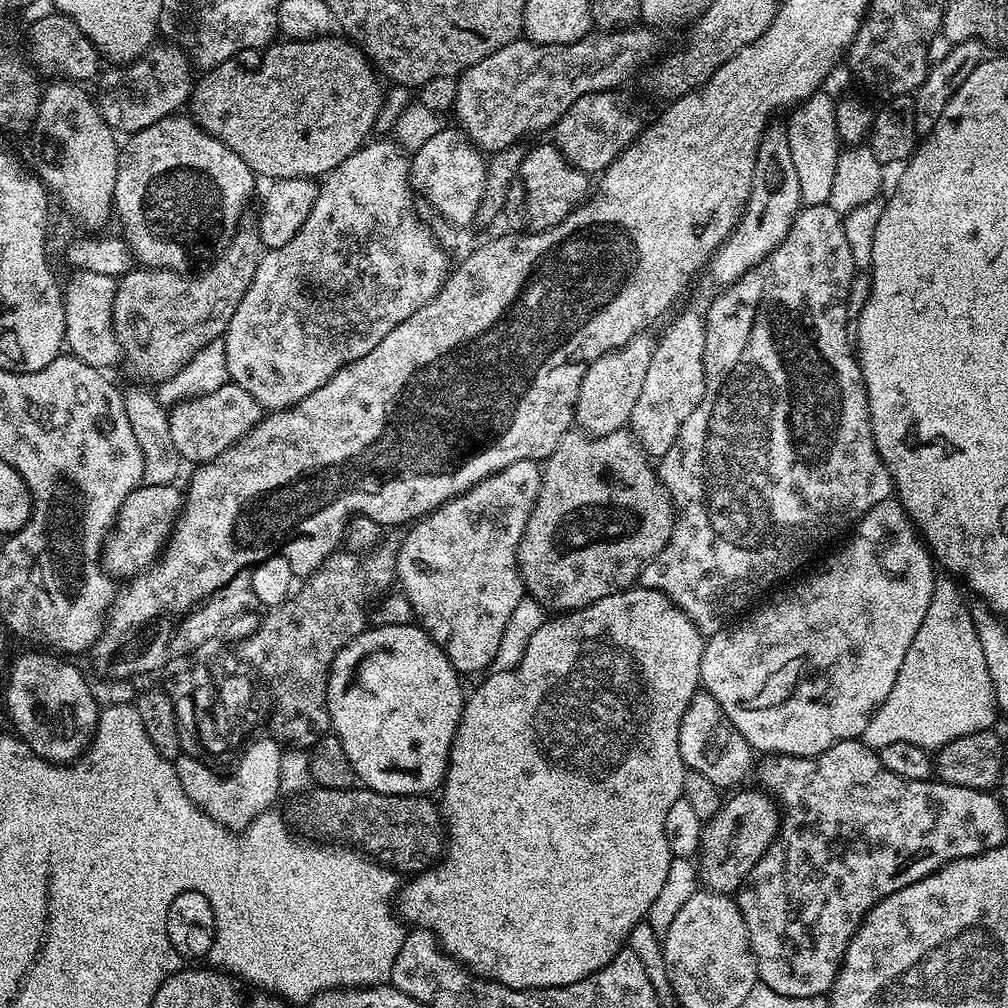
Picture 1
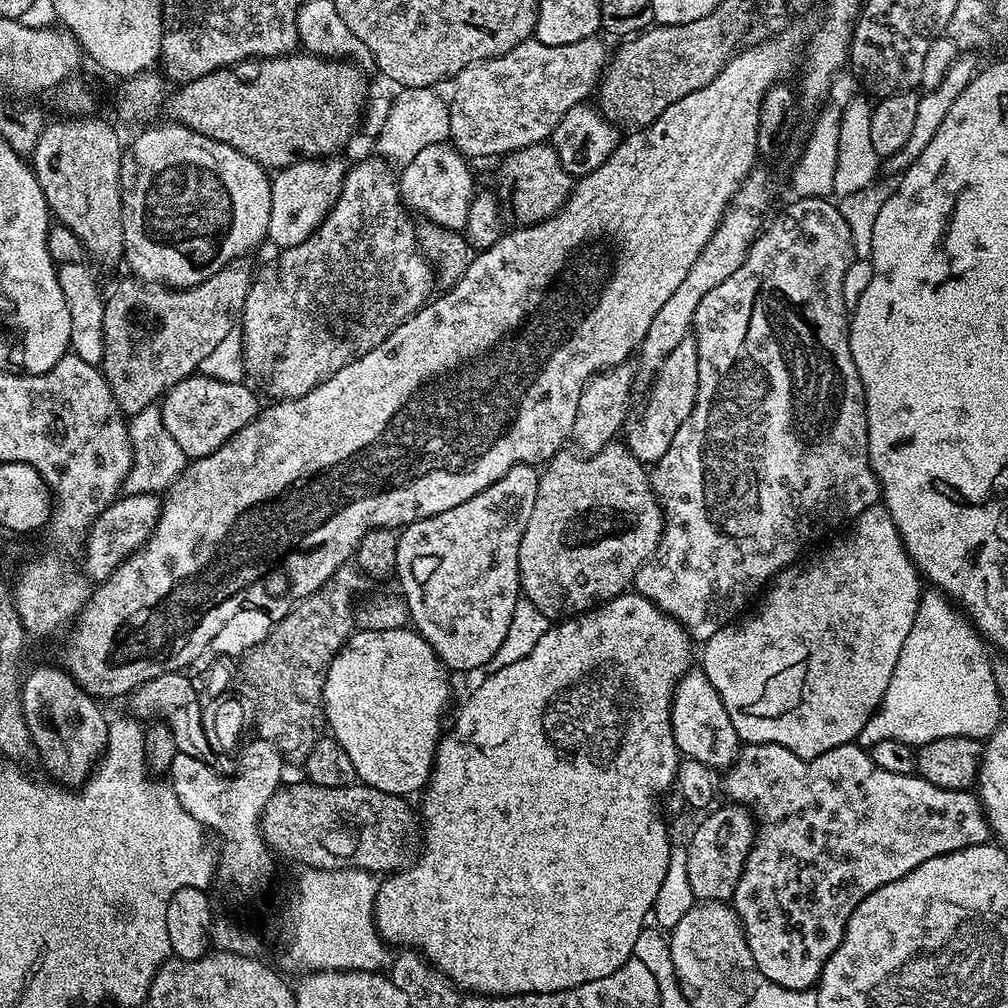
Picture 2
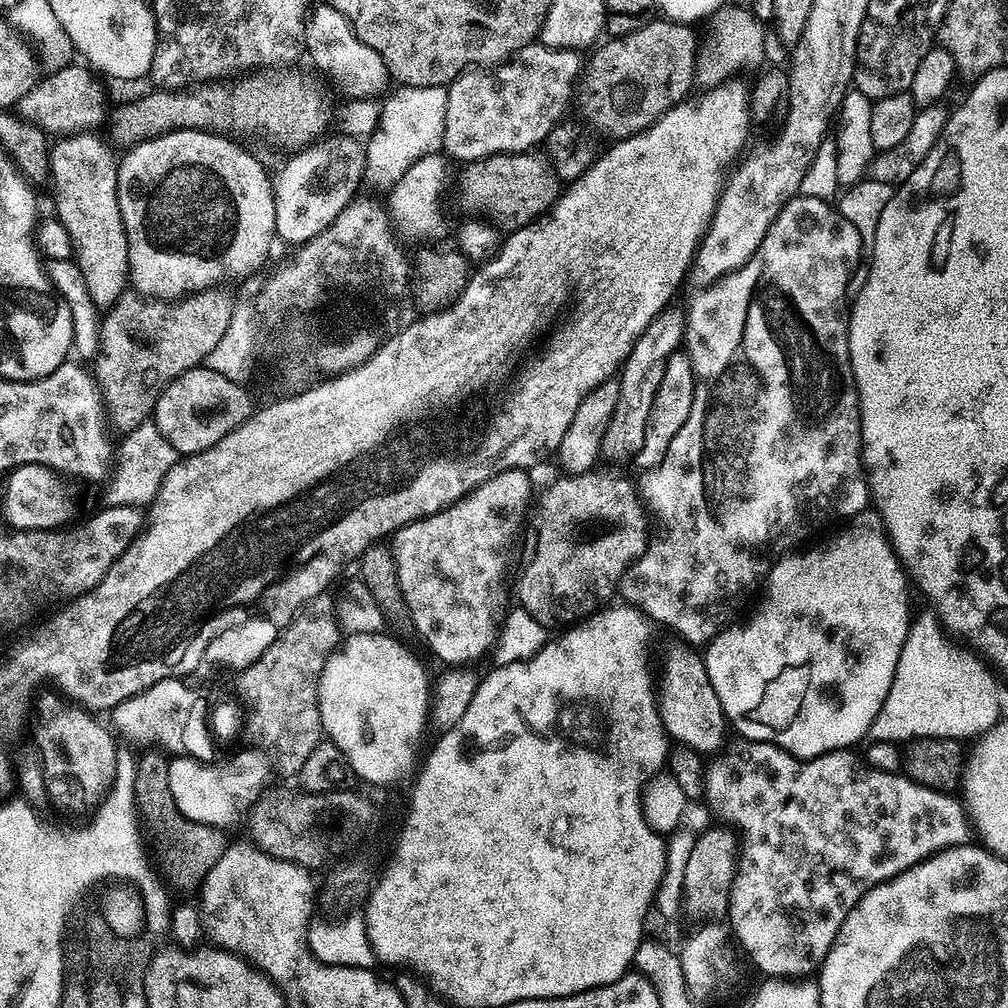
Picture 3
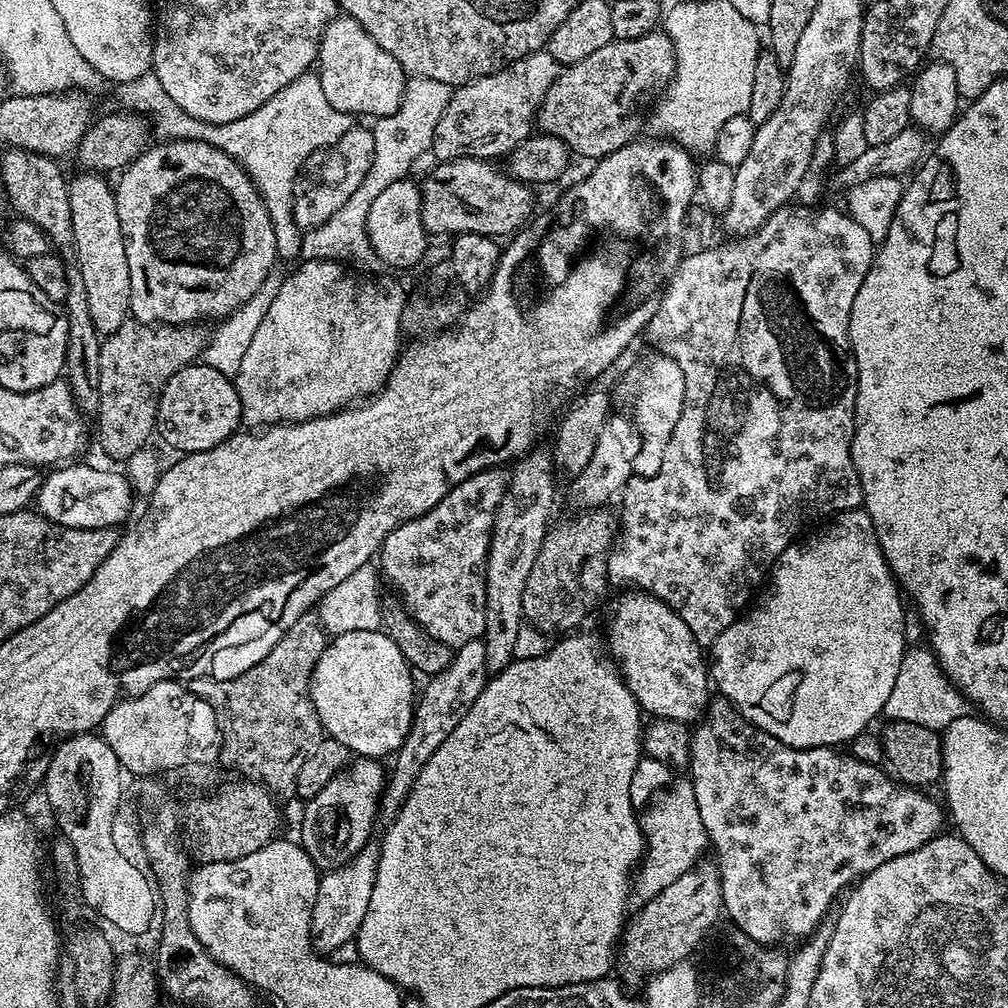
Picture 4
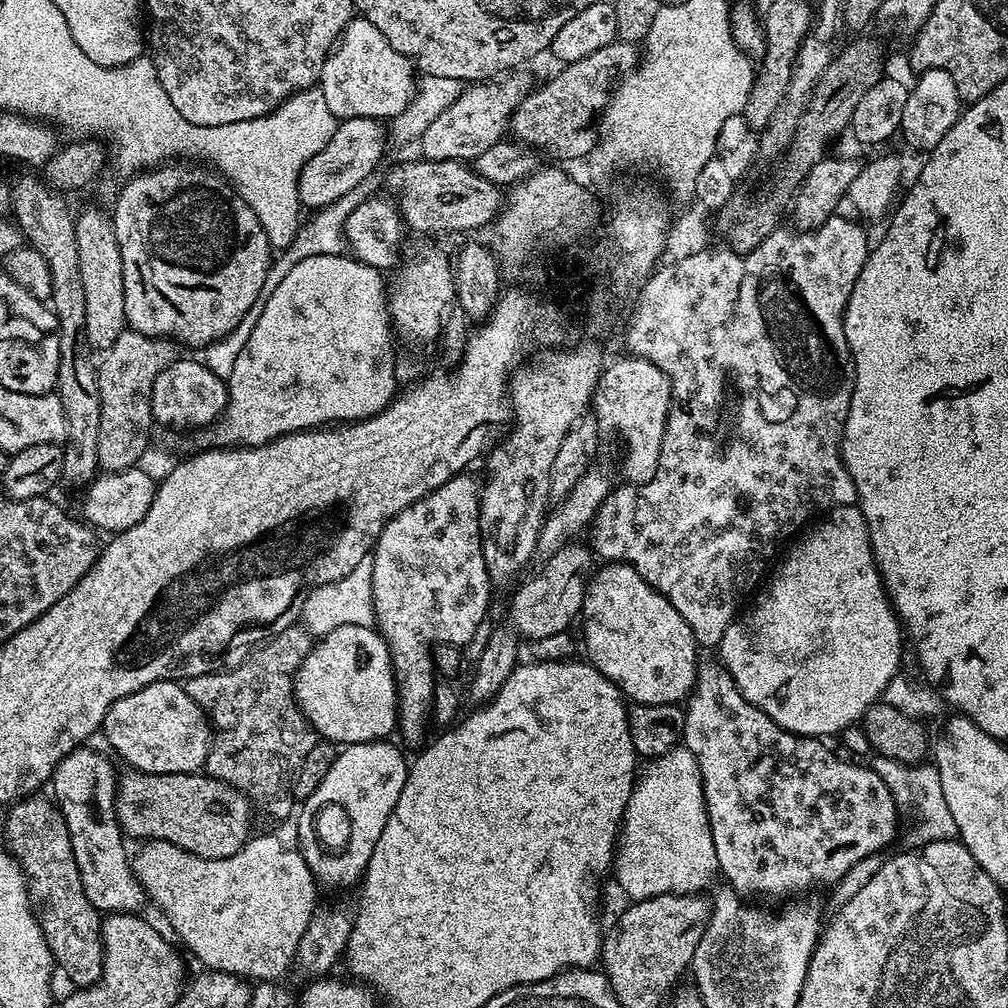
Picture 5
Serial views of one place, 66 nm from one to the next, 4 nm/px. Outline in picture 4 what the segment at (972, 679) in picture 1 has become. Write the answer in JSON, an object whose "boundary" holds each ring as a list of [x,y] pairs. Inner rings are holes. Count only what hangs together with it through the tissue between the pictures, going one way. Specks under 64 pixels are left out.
{"boundary":[[[909,647],[905,651],[897,681],[894,682],[890,698],[886,700],[883,715],[891,721],[915,722],[939,731],[948,728],[950,722],[967,715],[970,704],[963,692],[941,670],[935,653],[927,647],[924,648]]]}

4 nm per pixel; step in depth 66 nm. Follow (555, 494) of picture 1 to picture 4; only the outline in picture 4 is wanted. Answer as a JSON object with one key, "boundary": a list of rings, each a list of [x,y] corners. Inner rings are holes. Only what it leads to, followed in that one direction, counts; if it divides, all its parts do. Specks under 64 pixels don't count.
{"boundary":[[[603,506],[577,511],[573,520],[553,523],[545,534],[542,550],[534,562],[534,570],[530,570],[530,578],[526,578],[526,590],[522,590],[524,620],[533,624],[539,632],[568,634],[579,629],[576,627],[591,614],[596,600],[602,599],[604,591],[610,588],[608,554],[614,543],[614,516],[608,510]]]}

